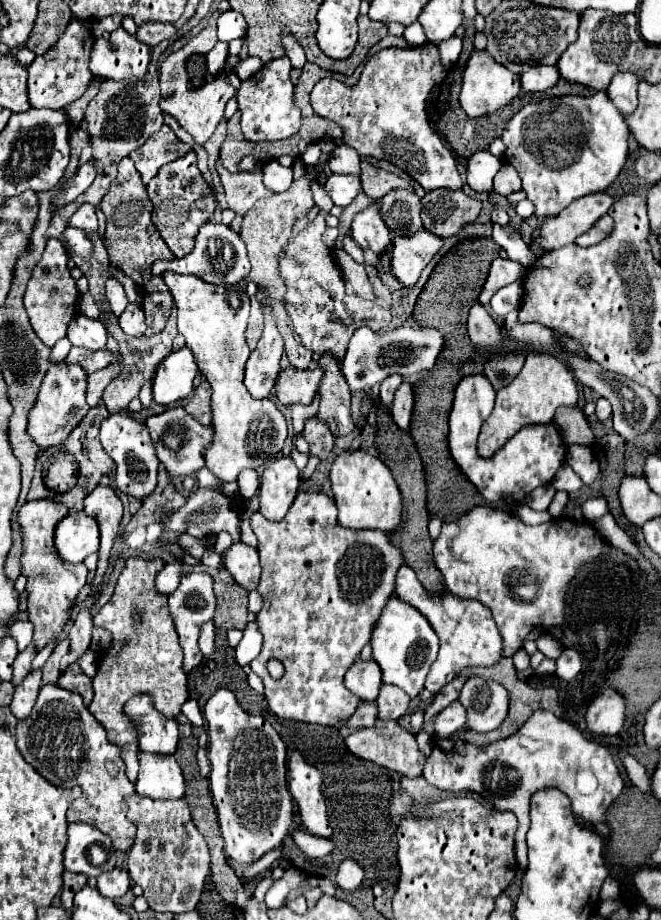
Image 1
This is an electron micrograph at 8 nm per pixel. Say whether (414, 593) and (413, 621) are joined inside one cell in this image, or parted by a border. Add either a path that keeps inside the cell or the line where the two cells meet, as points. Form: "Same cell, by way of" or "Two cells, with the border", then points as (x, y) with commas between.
Two cells, with the border (394, 595), (399, 600), (410, 604), (415, 610), (418, 610), (437, 633), (440, 648), (437, 659), (433, 662), (429, 674)

